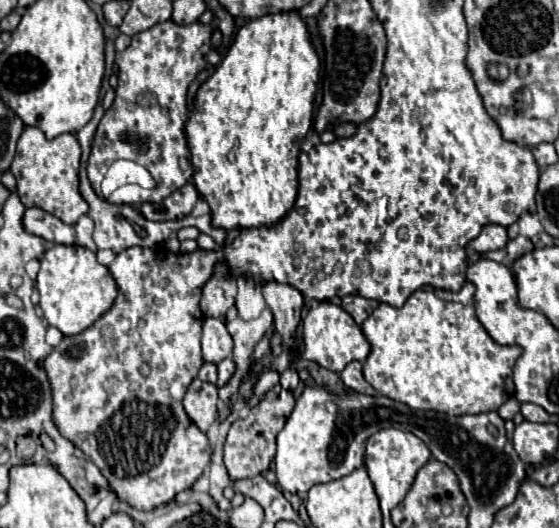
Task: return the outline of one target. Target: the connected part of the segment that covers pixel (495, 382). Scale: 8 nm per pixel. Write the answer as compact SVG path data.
M464 283L460 291L456 291L456 301L446 301L442 297L438 297L434 291L430 289L418 289L414 291L406 303L396 309L388 303L380 303L374 313L362 323L362 331L366 335L366 339L370 341L370 355L366 357L364 361L364 379L382 395L394 399L394 401L400 401L400 403L406 403L408 407L412 409L432 409L432 411L440 411L440 413L448 413L448 415L466 415L466 413L484 413L484 411L498 411L498 407L508 401L512 395L514 395L514 383L512 383L512 371L514 371L514 365L516 365L516 359L518 355L522 353L522 347L518 345L498 345L488 333L486 329L478 323L476 319L476 311L474 311L474 285L472 283Z

